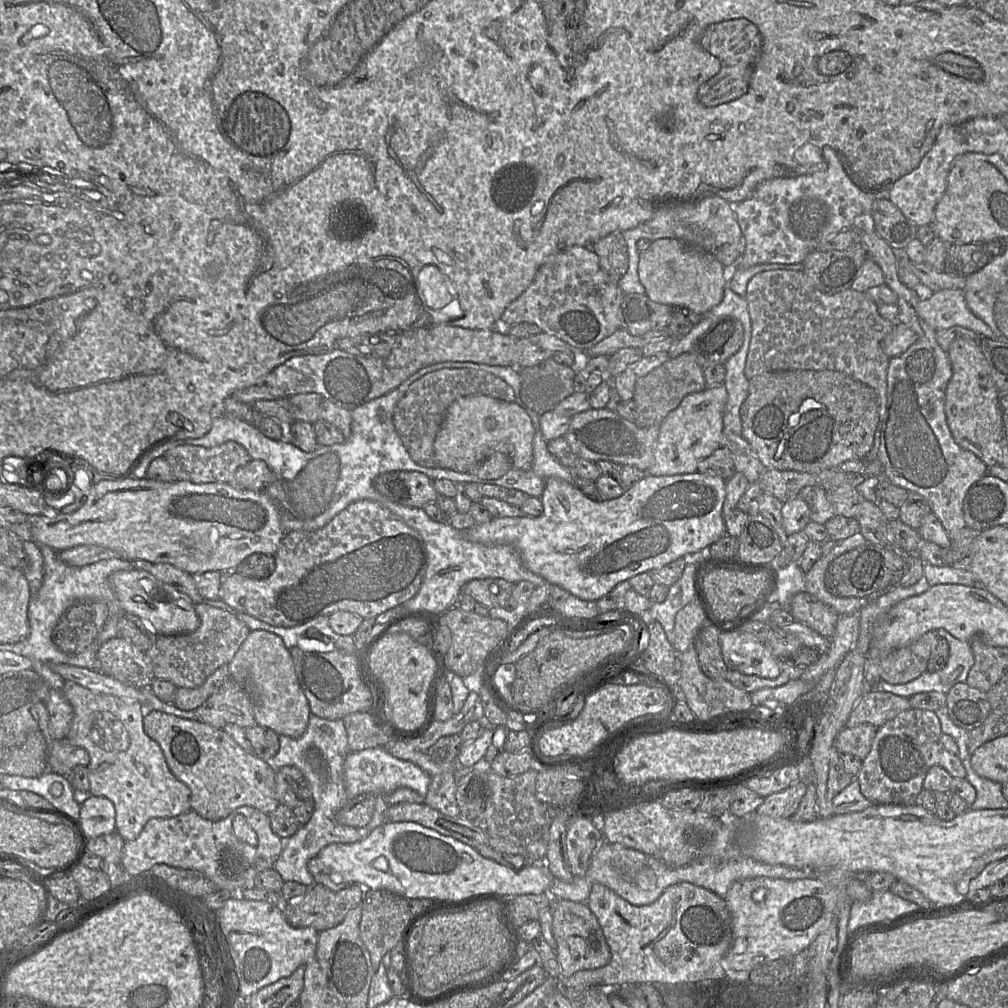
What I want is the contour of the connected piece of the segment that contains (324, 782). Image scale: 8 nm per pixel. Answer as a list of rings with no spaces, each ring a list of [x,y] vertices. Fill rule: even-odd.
[[[310,714],[307,727],[300,737],[279,735],[279,750],[266,762],[276,772],[283,766],[298,768],[311,786],[314,801],[312,817],[306,824],[300,825],[293,836],[283,841],[282,853],[273,865],[273,869],[281,875],[284,882],[294,881],[307,887],[313,886],[315,880],[307,868],[310,859],[317,857],[320,850],[331,843],[354,843],[364,836],[362,829],[340,825],[334,821],[335,813],[348,802],[344,784],[344,761],[350,752],[343,719],[329,720]],[[310,748],[320,751],[320,768],[313,768],[306,761],[306,752]]]

